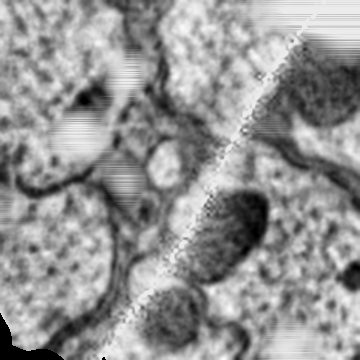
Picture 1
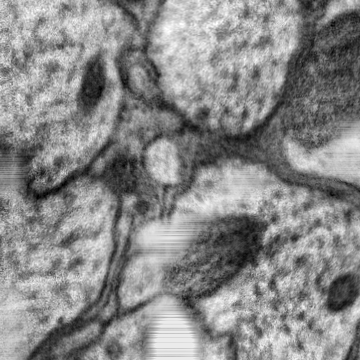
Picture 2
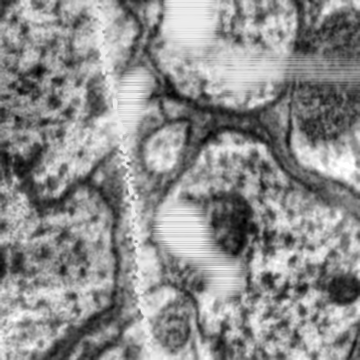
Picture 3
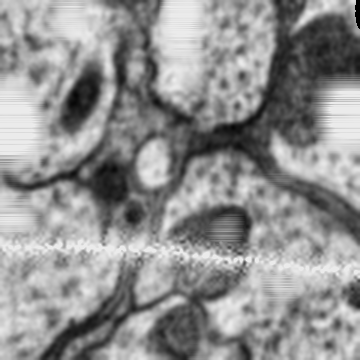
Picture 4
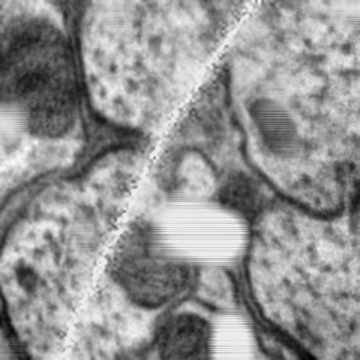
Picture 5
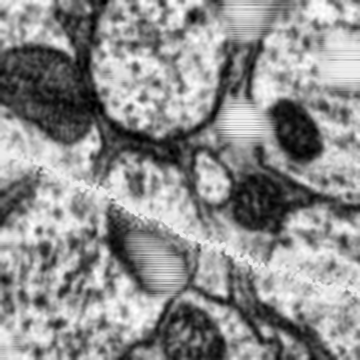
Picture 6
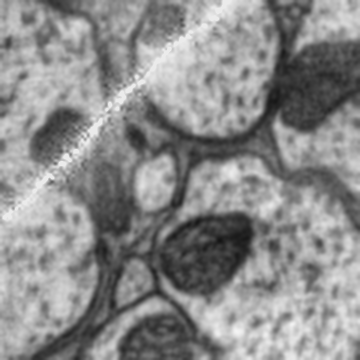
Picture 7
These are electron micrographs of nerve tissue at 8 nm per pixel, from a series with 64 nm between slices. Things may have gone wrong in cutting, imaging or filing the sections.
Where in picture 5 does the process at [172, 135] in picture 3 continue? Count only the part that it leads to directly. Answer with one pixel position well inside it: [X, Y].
[196, 182]

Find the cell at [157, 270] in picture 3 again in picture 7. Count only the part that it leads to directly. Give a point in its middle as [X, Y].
[135, 282]

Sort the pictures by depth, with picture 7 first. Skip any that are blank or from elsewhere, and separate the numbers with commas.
7, 6, 5, 1, 4, 2, 3

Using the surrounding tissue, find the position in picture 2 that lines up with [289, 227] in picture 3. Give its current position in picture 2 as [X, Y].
[295, 226]

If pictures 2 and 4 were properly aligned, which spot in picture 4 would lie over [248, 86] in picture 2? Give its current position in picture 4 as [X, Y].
[237, 84]

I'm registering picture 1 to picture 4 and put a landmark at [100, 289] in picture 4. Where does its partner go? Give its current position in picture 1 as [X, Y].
[94, 288]

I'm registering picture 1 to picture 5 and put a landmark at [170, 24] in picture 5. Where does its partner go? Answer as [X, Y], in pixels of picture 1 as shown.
[193, 32]

